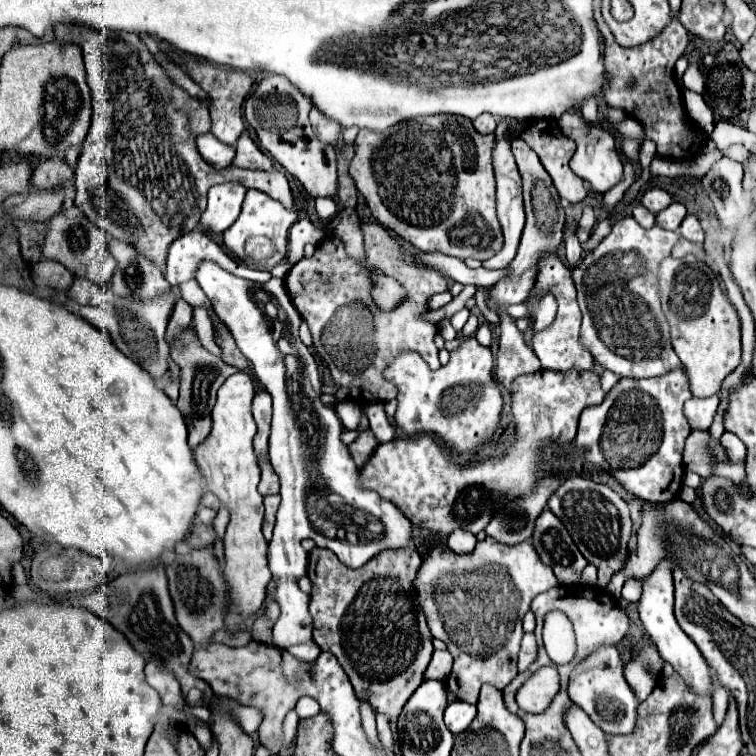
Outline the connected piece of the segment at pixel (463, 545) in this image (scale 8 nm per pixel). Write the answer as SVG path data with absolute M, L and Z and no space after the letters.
M457 529L455 533L449 535L449 547L455 553L471 553L475 549L475 543L477 543L477 537L463 529Z

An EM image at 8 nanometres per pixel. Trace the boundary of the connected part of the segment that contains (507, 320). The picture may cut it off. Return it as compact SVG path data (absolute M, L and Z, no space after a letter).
M499 313L501 317L501 337L499 337L499 351L497 351L497 377L509 389L513 379L525 373L537 373L541 363L535 351L527 345L525 335L517 329L515 319L507 313Z

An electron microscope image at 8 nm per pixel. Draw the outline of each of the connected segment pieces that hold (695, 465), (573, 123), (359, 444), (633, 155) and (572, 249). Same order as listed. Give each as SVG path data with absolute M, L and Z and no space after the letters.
M691 431L683 451L683 463L689 471L707 479L709 475L729 477L735 483L743 483L745 465L727 463L719 441L711 441L707 431Z
M567 113L559 119L559 127L563 131L563 135L567 135L569 139L573 139L577 143L577 151L571 159L571 169L575 175L579 175L581 179L589 181L593 191L597 193L605 193L611 187L615 187L621 179L623 179L623 163L621 157L615 149L615 139L613 135L601 127L601 125L589 125L583 117L579 117L577 113Z
M365 429L359 435L359 439L353 445L349 445L351 455L353 455L353 459L355 459L355 463L357 463L359 469L367 463L367 459L373 455L373 451L377 449L377 445L379 445L379 441L375 439L375 435L373 435L371 429Z
M623 137L623 147L621 147L621 149L623 149L623 153L625 153L633 163L639 161L639 143L637 143L637 141Z
M569 227L569 229L567 229L567 233L565 233L565 249L567 249L569 269L573 269L573 267L579 263L581 253L583 253L581 243L579 243L579 241L577 241L577 237L575 237L575 227Z

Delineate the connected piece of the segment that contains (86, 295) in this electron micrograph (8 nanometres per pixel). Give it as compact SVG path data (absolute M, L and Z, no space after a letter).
M75 279L71 289L67 291L67 295L77 305L89 305L95 291L101 291L101 287L97 283L91 283L87 279Z

